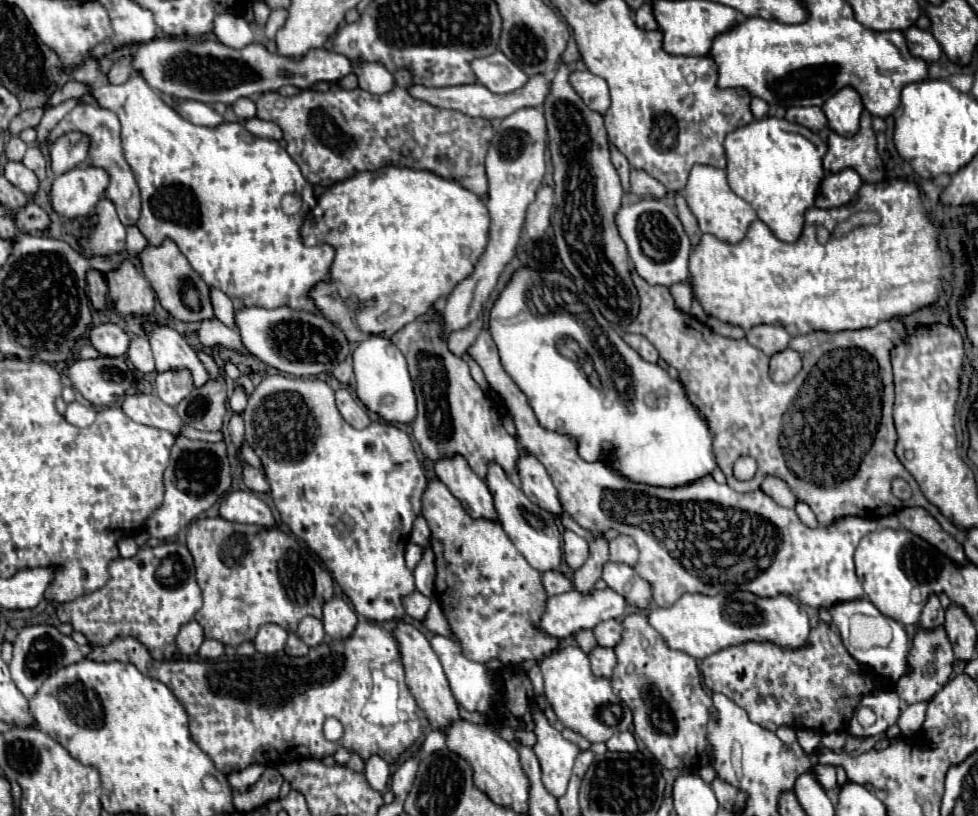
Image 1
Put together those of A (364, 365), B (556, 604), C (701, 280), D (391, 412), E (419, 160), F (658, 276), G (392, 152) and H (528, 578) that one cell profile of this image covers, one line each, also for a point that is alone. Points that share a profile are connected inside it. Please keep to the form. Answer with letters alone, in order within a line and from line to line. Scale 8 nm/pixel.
A D
B
C
E G
F
H

